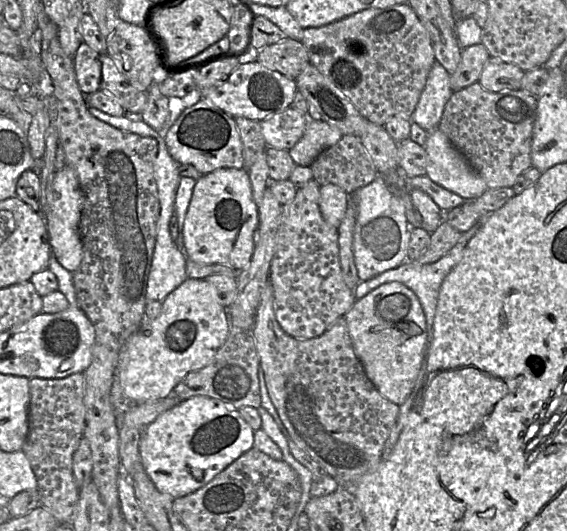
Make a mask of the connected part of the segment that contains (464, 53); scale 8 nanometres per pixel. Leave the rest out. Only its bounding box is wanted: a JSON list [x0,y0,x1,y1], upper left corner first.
[450,43,490,91]

